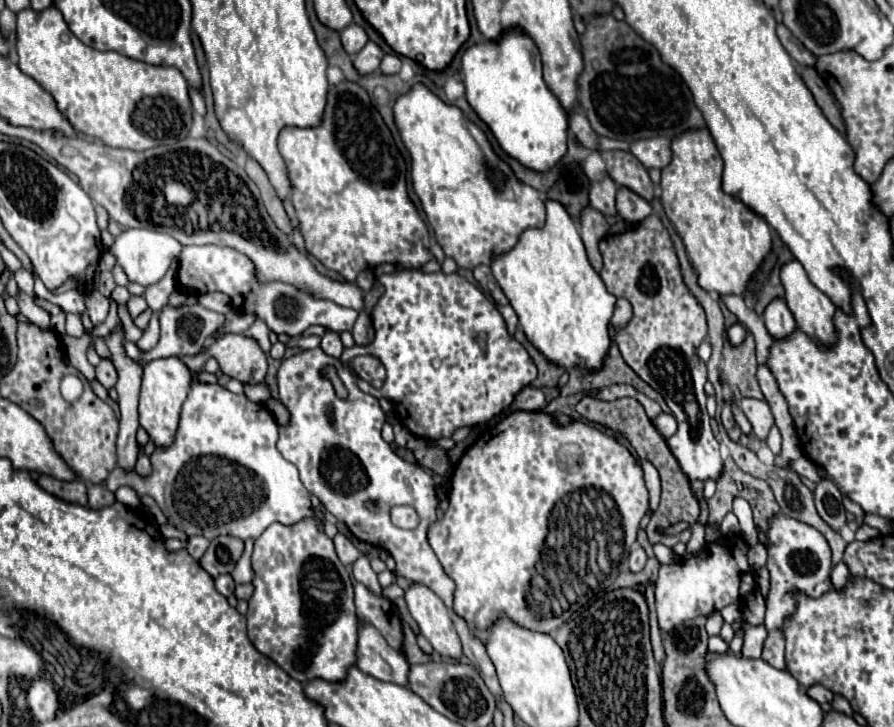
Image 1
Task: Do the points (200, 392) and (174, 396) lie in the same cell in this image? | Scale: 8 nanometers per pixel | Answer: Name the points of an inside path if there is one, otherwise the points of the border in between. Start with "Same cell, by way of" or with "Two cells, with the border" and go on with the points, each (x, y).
Two cells, with the border (156, 448), (167, 449), (170, 448), (170, 445), (173, 445), (181, 417), (181, 410), (190, 390), (192, 372)

